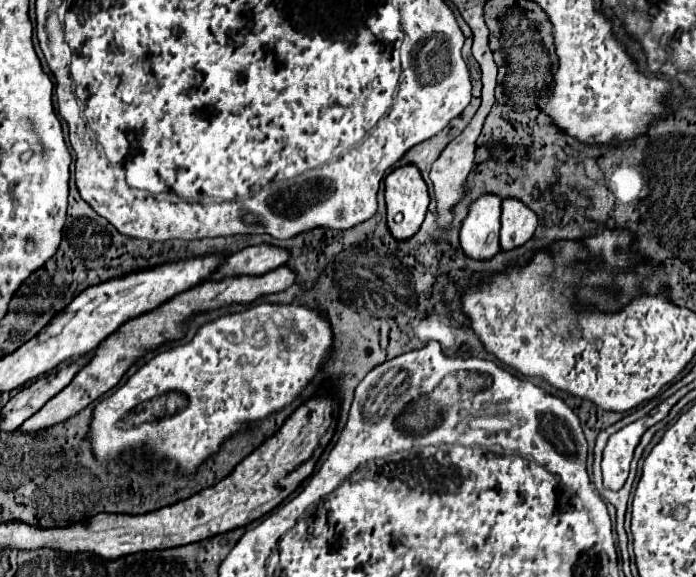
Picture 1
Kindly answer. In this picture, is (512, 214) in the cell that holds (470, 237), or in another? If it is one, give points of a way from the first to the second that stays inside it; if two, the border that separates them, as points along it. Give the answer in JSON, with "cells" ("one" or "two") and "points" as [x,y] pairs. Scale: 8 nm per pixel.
{"cells":"two","points":[[500,251],[499,235],[501,228],[500,218],[502,213],[502,200]]}

